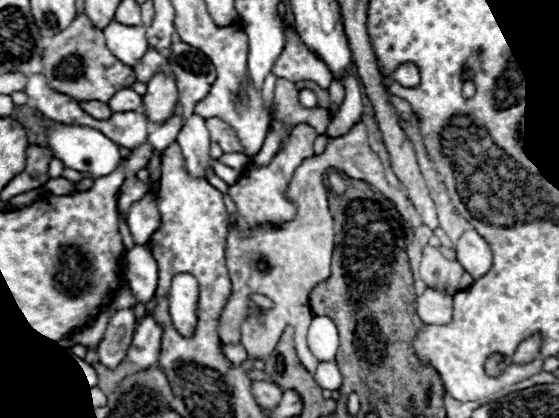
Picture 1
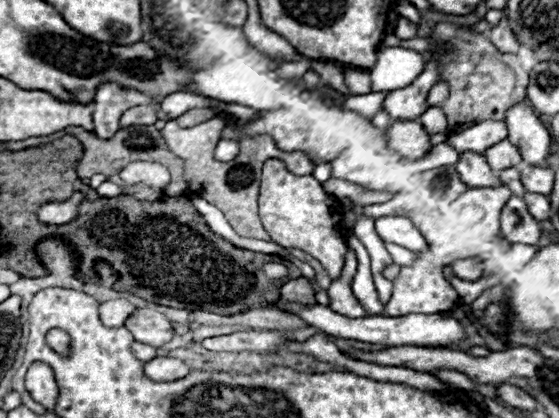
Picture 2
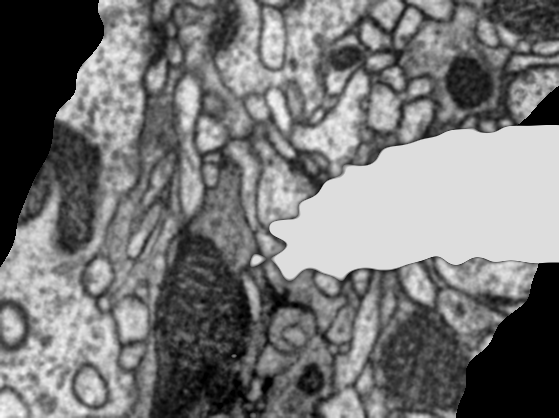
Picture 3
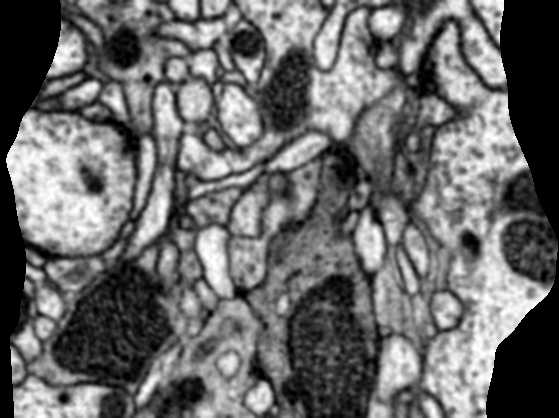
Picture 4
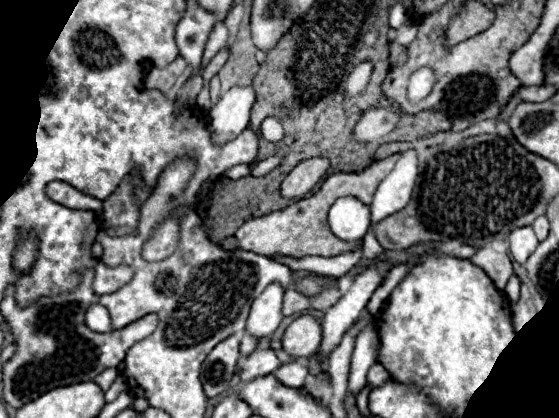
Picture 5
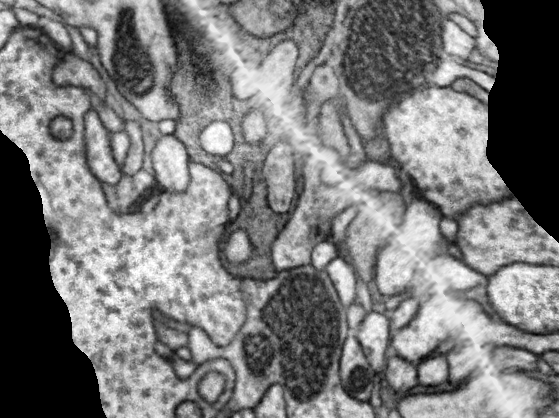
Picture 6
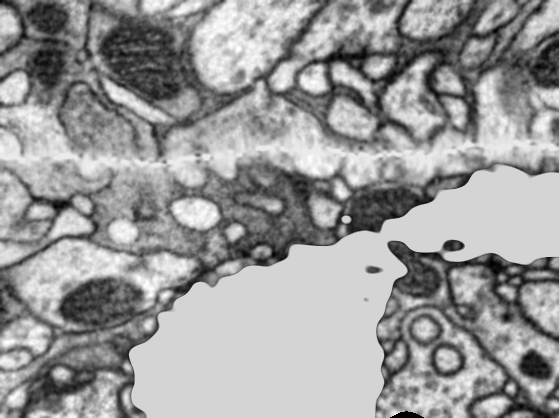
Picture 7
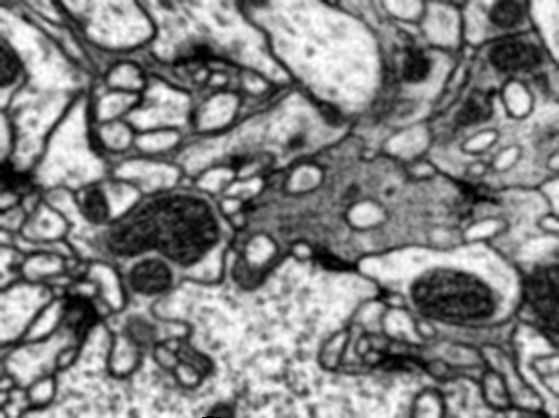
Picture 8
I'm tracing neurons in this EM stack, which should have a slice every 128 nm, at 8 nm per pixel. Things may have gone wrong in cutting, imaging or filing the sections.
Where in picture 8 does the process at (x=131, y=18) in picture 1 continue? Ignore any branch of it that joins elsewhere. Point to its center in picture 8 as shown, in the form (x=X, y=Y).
(x=113, y=136)

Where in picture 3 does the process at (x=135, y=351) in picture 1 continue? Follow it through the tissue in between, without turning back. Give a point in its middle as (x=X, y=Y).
(x=418, y=287)

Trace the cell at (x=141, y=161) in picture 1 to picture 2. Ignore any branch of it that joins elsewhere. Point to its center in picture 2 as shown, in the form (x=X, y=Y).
(x=359, y=80)

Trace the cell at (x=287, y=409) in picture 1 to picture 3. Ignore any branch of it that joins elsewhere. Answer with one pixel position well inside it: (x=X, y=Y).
(x=345, y=409)

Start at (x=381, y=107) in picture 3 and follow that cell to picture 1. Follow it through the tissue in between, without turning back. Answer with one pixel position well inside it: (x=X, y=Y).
(x=159, y=100)

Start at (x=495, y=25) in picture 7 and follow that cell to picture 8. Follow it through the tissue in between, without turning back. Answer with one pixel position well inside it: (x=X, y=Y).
(x=39, y=1)

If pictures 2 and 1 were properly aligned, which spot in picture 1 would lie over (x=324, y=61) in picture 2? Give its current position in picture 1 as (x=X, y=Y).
(x=130, y=228)

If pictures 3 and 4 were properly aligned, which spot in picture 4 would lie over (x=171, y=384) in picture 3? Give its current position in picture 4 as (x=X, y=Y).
(x=346, y=403)

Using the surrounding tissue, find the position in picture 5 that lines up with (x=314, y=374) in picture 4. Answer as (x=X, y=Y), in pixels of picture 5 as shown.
(x=339, y=51)

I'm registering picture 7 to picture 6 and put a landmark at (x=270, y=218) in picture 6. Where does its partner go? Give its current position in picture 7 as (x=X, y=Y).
(x=286, y=223)

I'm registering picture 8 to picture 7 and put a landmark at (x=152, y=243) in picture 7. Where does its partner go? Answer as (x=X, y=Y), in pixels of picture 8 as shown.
(x=413, y=243)

